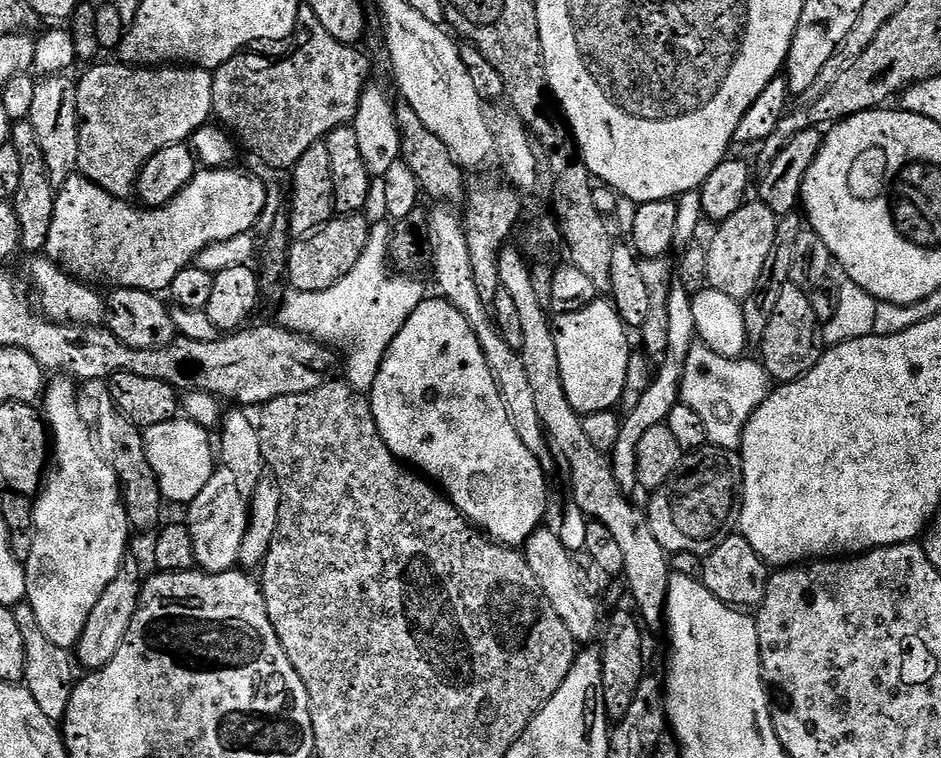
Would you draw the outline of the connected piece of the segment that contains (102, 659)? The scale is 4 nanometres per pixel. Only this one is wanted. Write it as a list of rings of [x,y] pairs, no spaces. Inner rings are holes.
[[[132,558],[125,559],[124,567],[106,586],[102,598],[98,598],[98,606],[90,610],[90,618],[86,618],[86,626],[78,638],[74,649],[74,660],[81,669],[88,672],[96,672],[99,668],[104,668],[114,654],[122,646],[122,638],[126,638],[126,630],[130,630],[130,622],[134,622],[134,614],[140,605],[140,590],[142,587],[142,575],[140,568],[132,561]]]

